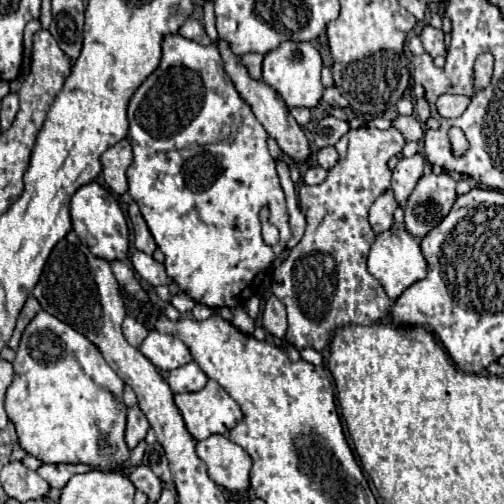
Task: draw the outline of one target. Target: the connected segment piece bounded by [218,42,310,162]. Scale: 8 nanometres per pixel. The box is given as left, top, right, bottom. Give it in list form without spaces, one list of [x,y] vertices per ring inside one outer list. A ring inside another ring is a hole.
[[[220,42],[218,48],[220,48],[224,68],[226,68],[228,76],[232,78],[232,82],[236,84],[236,90],[240,92],[242,100],[252,108],[252,112],[256,114],[256,118],[260,120],[264,130],[278,142],[278,146],[282,148],[282,152],[286,156],[290,156],[294,162],[306,162],[310,158],[310,142],[308,142],[304,130],[296,124],[296,120],[292,120],[292,116],[288,112],[288,106],[280,100],[280,96],[276,96],[276,92],[272,92],[272,88],[268,88],[268,84],[264,84],[262,80],[252,80],[248,76],[248,72],[244,72],[244,66],[240,64],[240,58],[232,54],[232,50],[228,48],[228,42]]]

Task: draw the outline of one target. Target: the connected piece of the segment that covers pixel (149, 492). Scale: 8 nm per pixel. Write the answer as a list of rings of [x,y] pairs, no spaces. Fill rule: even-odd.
[[[138,466],[130,472],[130,482],[134,484],[136,490],[144,492],[148,496],[148,500],[156,502],[160,498],[162,492],[162,480],[148,468],[148,466]]]

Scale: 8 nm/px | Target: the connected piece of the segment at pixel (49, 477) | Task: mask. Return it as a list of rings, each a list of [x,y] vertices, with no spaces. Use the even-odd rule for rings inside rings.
[[[42,464],[36,472],[52,486],[52,488],[62,488],[72,474],[82,474],[90,472],[86,464]]]

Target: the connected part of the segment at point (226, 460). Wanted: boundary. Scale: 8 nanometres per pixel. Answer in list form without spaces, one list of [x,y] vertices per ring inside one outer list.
[[[212,434],[196,444],[196,452],[206,462],[208,476],[216,484],[230,492],[246,492],[250,488],[252,458],[242,446],[222,434]]]

